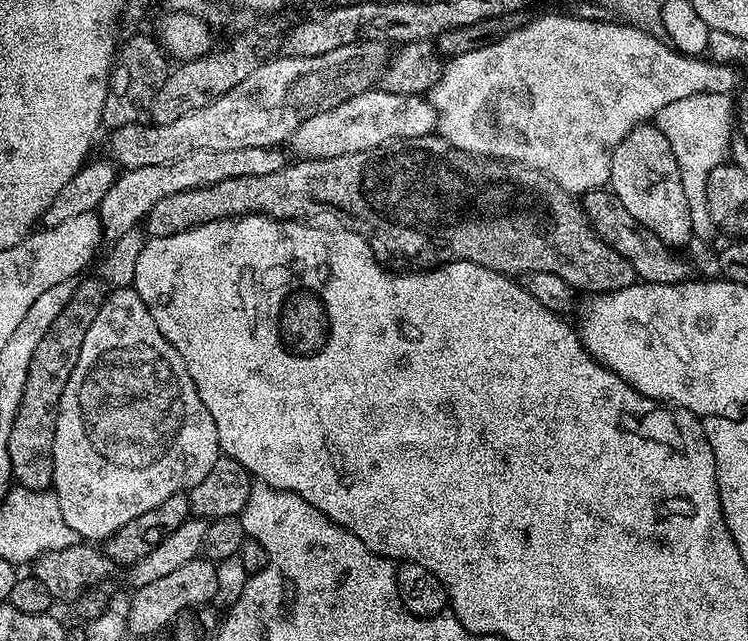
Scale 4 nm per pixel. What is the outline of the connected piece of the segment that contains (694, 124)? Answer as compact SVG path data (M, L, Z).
M703 92L700 95L680 98L664 106L654 117L656 127L662 130L665 140L670 144L675 160L678 162L687 206L690 208L692 232L698 240L710 237L716 230L706 202L706 178L709 177L714 166L727 159L728 116L730 120L731 110L732 100L727 93Z

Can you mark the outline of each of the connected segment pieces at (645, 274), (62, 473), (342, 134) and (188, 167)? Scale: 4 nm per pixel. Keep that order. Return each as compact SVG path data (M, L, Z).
M597 190L594 192L585 192L582 196L582 207L584 215L588 217L588 223L591 224L597 236L605 240L622 258L634 266L637 281L646 284L680 284L689 279L688 264L667 244L661 242L646 226L638 222L638 218L630 215L630 210L618 202L618 198L613 196L611 191Z
M135 287L112 288L104 297L102 310L98 310L98 318L94 318L90 330L86 330L86 342L82 342L82 354L78 354L78 362L74 366L74 374L70 374L70 382L66 382L66 390L62 390L62 402L58 422L54 430L54 478L52 488L62 508L62 515L67 525L76 530L81 541L103 542L108 540L126 522L134 522L138 514L146 514L146 510L154 510L154 506L162 506L170 494L187 493L198 482L214 470L214 462L222 455L218 442L218 430L214 426L214 418L210 418L210 410L198 398L198 390L194 390L194 382L186 370L186 362L182 362L182 354L158 330L158 322L150 318L150 310L146 310L146 302L135 290Z
M369 90L354 98L346 98L346 102L330 110L322 110L306 118L306 122L302 122L302 126L294 130L290 137L290 145L292 144L293 150L297 152L295 154L297 157L305 160L321 160L370 150L391 140L430 136L436 131L436 111L431 99L423 95L403 96Z
M246 146L246 150L198 150L181 160L175 160L173 164L121 171L110 190L106 190L106 198L102 198L98 209L103 239L111 242L137 227L148 215L150 206L158 202L158 198L166 198L169 194L178 194L191 188L214 186L214 182L226 182L226 178L274 174L282 170L286 163L286 157L280 151L279 147L262 146Z

